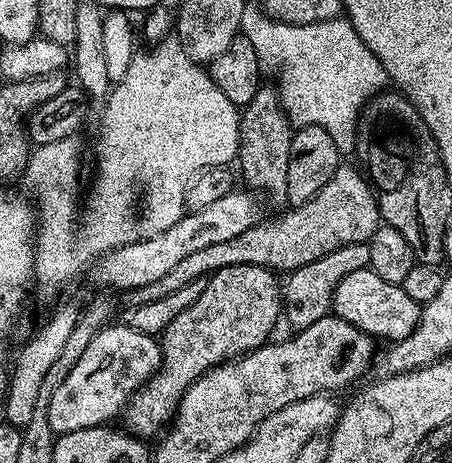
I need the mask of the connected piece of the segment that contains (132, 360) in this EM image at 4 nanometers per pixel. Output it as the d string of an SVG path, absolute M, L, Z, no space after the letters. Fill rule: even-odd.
M114 322L91 338L83 358L47 397L47 415L54 434L100 428L126 411L133 397L161 369L161 346L154 337L136 332L125 322Z

